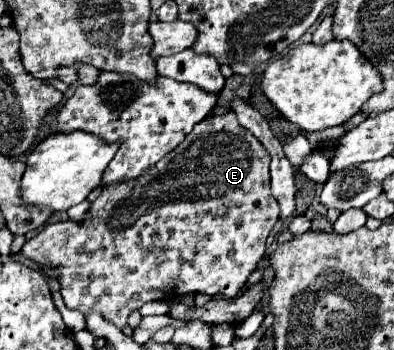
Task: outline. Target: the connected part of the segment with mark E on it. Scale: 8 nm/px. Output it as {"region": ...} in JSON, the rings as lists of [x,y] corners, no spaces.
{"region":[[[226,112],[226,114],[220,114],[220,116],[208,116],[194,126],[194,130],[184,138],[184,142],[180,142],[180,146],[176,146],[176,150],[172,150],[172,154],[166,154],[156,166],[152,166],[152,170],[146,170],[144,174],[140,174],[140,178],[130,178],[126,182],[114,182],[112,186],[104,186],[102,194],[90,204],[82,222],[66,220],[66,222],[56,222],[56,224],[44,226],[32,240],[28,240],[24,244],[20,254],[38,262],[38,264],[54,266],[62,272],[62,276],[60,276],[62,290],[60,292],[62,292],[64,304],[68,308],[80,310],[82,314],[96,308],[104,314],[104,318],[108,322],[116,324],[118,328],[124,328],[126,318],[130,316],[130,312],[140,310],[140,306],[150,302],[150,300],[164,300],[164,302],[166,300],[176,300],[178,298],[178,288],[180,288],[180,296],[192,294],[192,292],[194,294],[204,292],[204,294],[210,294],[210,296],[220,294],[220,296],[234,298],[234,296],[240,294],[240,288],[246,284],[248,276],[256,270],[258,262],[262,260],[264,250],[266,250],[266,238],[268,238],[270,230],[274,228],[279,219],[279,204],[271,192],[270,162],[271,156],[268,150],[264,150],[264,146],[260,146],[256,136],[252,136],[248,130],[244,130],[238,124],[238,118],[236,118],[234,112]]]}

